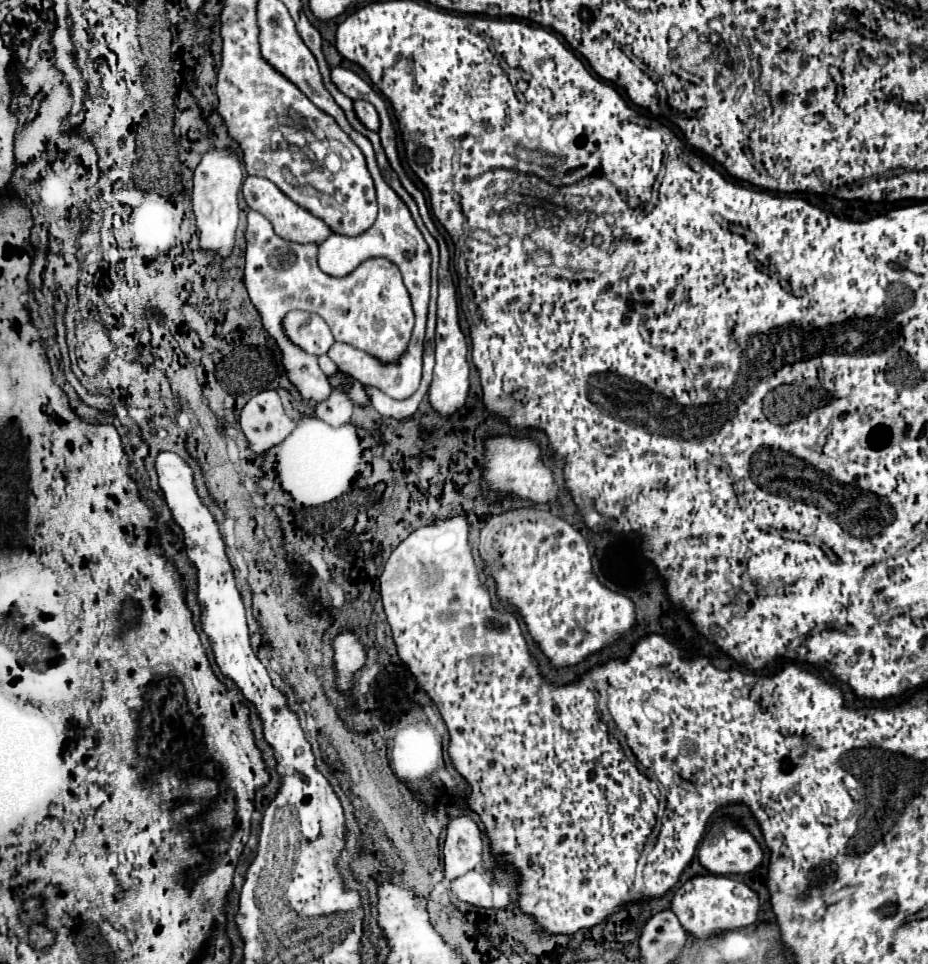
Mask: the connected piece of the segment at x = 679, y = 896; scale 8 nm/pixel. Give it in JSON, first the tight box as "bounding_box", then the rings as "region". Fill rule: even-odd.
{"bounding_box":[670,874,760,938],"region":[[[706,874],[706,876],[696,876],[696,878],[688,880],[686,884],[682,884],[676,890],[670,910],[678,916],[684,930],[688,930],[692,936],[708,938],[722,930],[744,928],[758,922],[760,898],[744,882],[726,878],[726,876]]]}

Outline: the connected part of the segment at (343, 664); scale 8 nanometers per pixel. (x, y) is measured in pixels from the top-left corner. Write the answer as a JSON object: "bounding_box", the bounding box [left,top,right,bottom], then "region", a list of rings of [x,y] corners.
{"bounding_box":[334,632,366,694],"region":[[[340,632],[334,638],[334,664],[338,674],[338,688],[348,694],[352,686],[354,672],[366,662],[366,652],[362,642],[354,632]]]}

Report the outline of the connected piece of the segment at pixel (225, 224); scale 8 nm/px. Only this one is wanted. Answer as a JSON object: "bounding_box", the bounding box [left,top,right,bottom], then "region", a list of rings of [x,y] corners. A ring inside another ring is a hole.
{"bounding_box":[192,148,244,256],"region":[[[228,148],[206,152],[194,172],[192,202],[194,202],[196,224],[198,224],[200,246],[206,250],[216,250],[220,256],[228,256],[234,248],[234,236],[238,226],[238,194],[242,182],[244,176],[242,176],[240,158],[234,150]]]}

